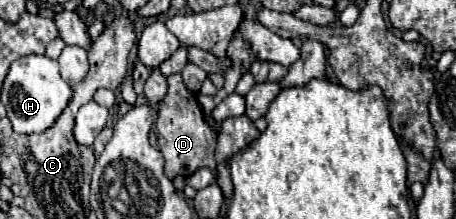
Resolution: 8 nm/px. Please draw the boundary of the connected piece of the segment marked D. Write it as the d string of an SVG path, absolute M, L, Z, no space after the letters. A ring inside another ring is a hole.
M181 75L167 77L167 83L169 91L165 99L159 103L159 115L157 115L157 141L159 151L165 157L165 175L169 179L175 179L177 175L189 177L201 167L215 169L213 151L217 143L217 133L207 125L197 95L185 87Z

